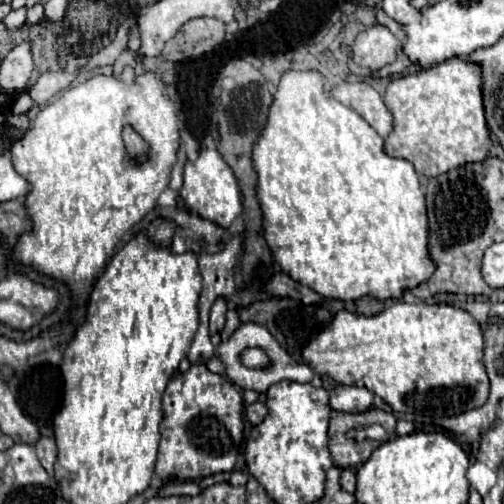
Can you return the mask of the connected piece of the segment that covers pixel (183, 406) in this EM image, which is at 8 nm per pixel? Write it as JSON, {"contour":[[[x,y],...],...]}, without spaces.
{"contour":[[[204,364],[190,366],[168,382],[162,396],[162,410],[162,438],[156,460],[156,474],[162,480],[198,480],[234,468],[244,438],[242,398],[226,376],[210,372]]]}

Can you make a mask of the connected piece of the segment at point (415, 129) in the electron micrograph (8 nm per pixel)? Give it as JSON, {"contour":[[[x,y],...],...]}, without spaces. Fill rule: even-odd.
{"contour":[[[448,58],[416,74],[388,84],[384,104],[394,116],[394,130],[384,150],[410,160],[418,174],[440,176],[452,168],[480,162],[488,156],[492,140],[482,104],[482,68],[468,58]]]}

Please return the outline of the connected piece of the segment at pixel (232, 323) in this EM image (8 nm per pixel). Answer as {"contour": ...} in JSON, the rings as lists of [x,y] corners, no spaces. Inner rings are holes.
{"contour":[[[228,310],[226,314],[226,323],[221,332],[222,341],[225,342],[228,340],[240,324],[241,322],[238,313],[235,310]]]}

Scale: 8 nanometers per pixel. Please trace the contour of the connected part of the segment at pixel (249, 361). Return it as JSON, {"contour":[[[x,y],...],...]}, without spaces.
{"contour":[[[244,348],[240,354],[240,360],[246,368],[268,368],[270,358],[262,348]]]}

